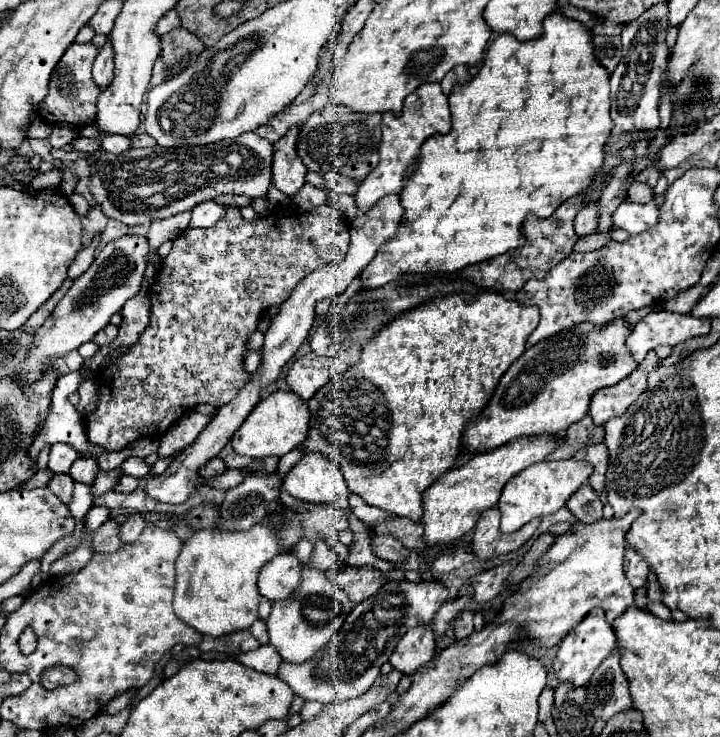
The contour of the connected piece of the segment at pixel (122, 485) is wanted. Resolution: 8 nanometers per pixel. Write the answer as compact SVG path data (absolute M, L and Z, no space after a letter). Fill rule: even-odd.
M122 476L118 482L116 482L116 486L114 486L114 492L122 492L122 494L130 494L130 492L134 492L136 488L138 488L138 478L134 478L134 476Z

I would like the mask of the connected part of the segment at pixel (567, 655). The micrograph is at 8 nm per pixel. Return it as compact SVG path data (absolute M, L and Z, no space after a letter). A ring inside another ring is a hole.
M594 608L584 622L580 622L558 646L558 654L554 658L554 676L558 678L558 682L570 684L572 688L580 688L584 686L592 672L600 666L600 662L614 650L616 646L616 636L612 626L606 622L606 616L602 614L602 610Z

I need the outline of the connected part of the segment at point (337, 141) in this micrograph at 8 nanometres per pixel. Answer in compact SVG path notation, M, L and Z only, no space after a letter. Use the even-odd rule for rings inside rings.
M326 106L318 112L312 112L308 120L300 126L296 140L296 152L302 164L312 172L340 172L344 176L364 180L370 170L378 164L378 146L380 146L380 118L382 114L354 114L340 106Z

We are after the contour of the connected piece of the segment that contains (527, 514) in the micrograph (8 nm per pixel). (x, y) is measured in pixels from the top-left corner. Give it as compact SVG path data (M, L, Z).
M574 458L558 460L558 462L546 462L544 460L540 464L534 464L534 466L526 468L526 470L522 470L514 478L510 478L510 482L502 490L502 496L500 496L500 502L498 502L498 508L502 512L500 530L504 534L516 532L524 524L528 524L532 518L554 514L556 510L560 510L566 504L566 500L582 484L588 482L590 474L592 474L592 466L586 464L586 462L578 462Z

